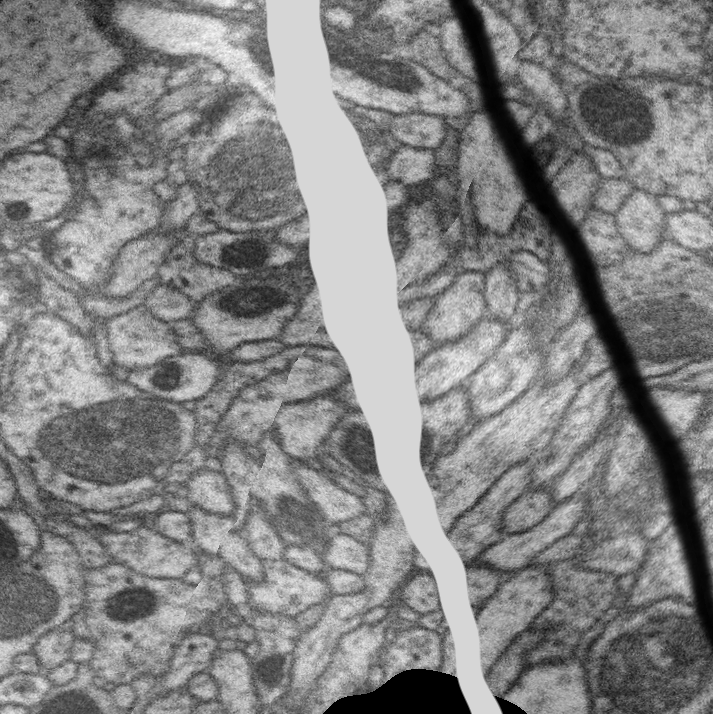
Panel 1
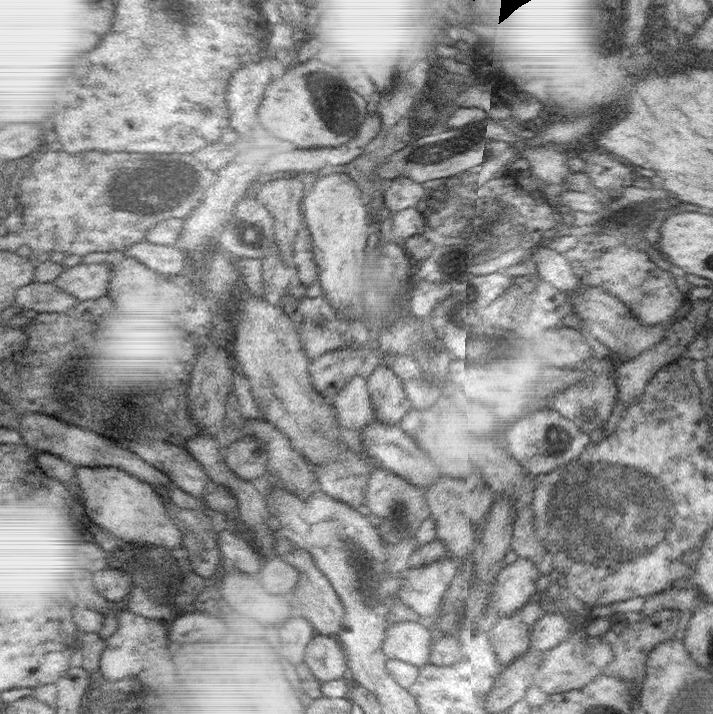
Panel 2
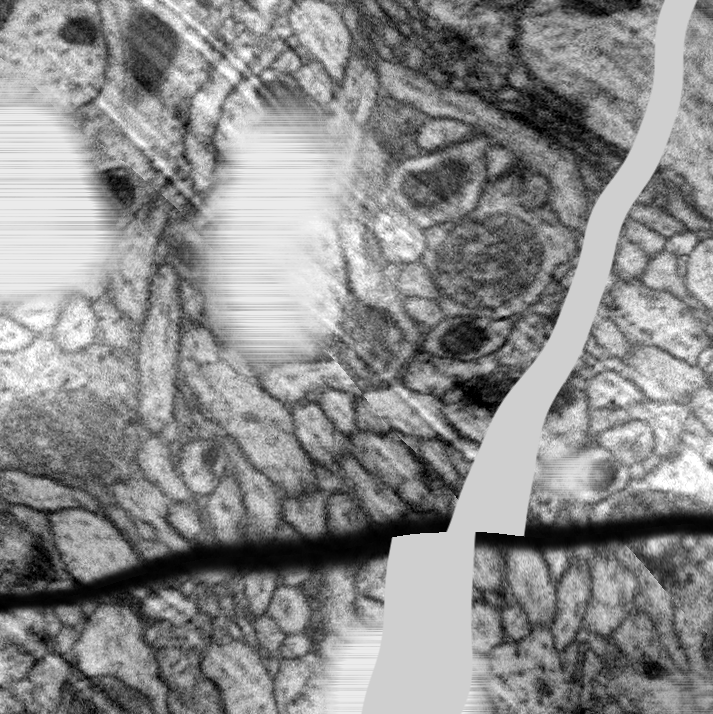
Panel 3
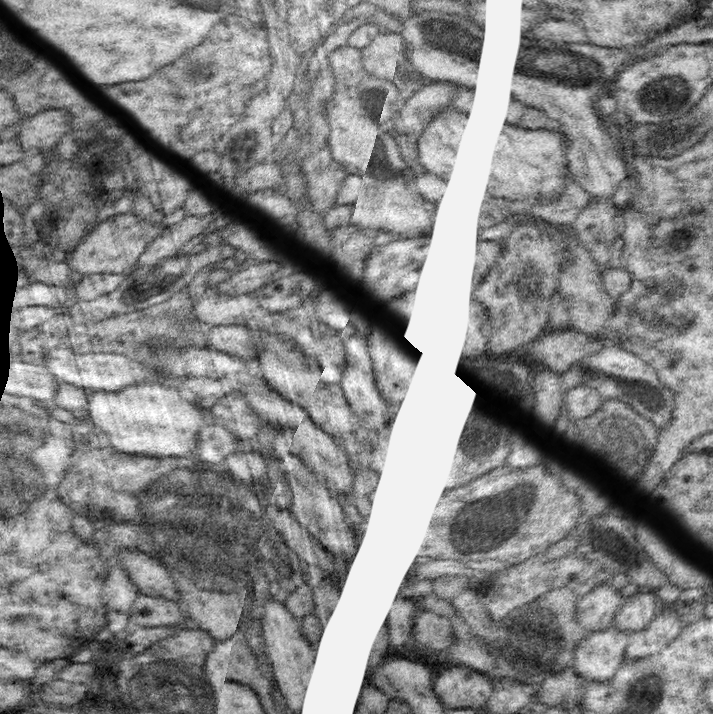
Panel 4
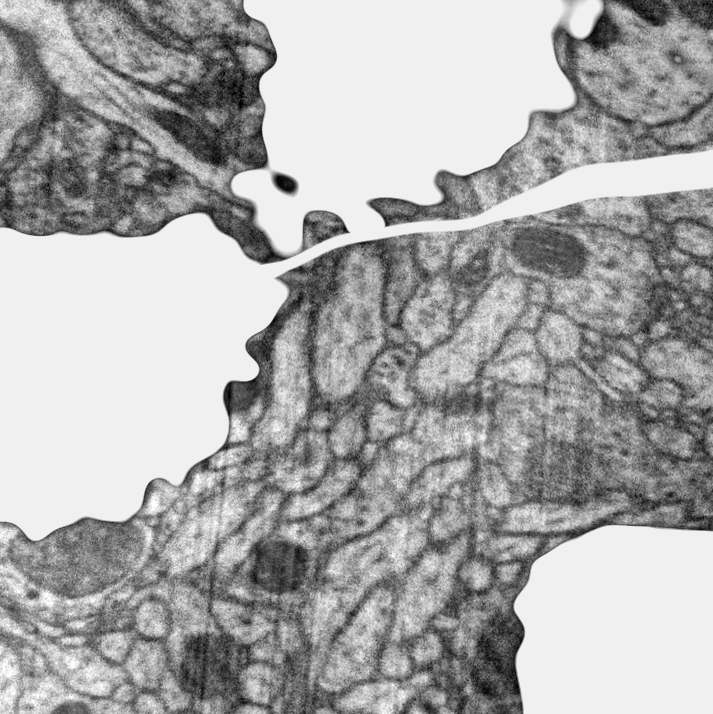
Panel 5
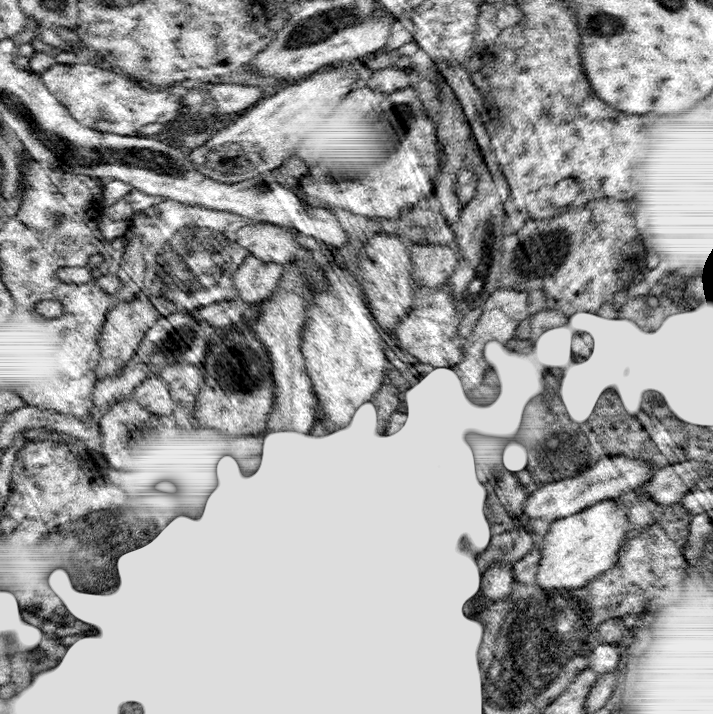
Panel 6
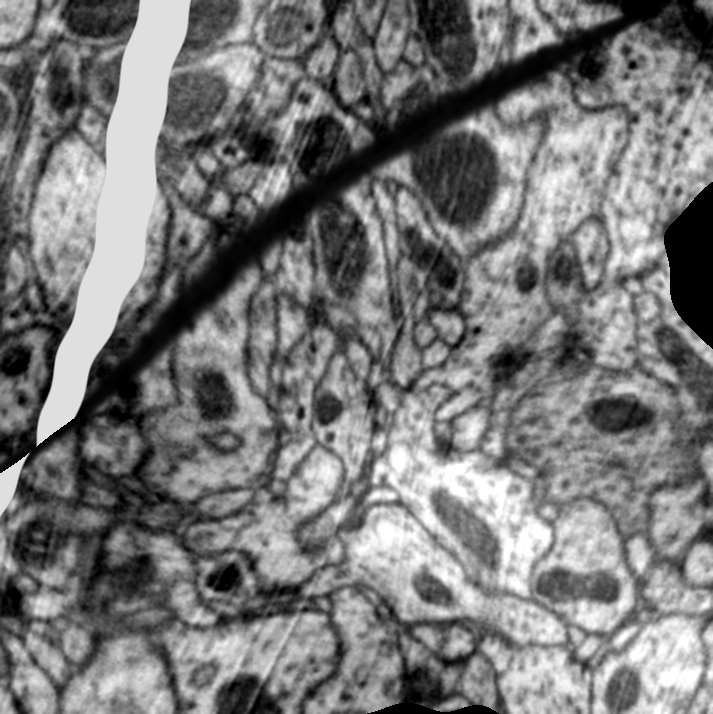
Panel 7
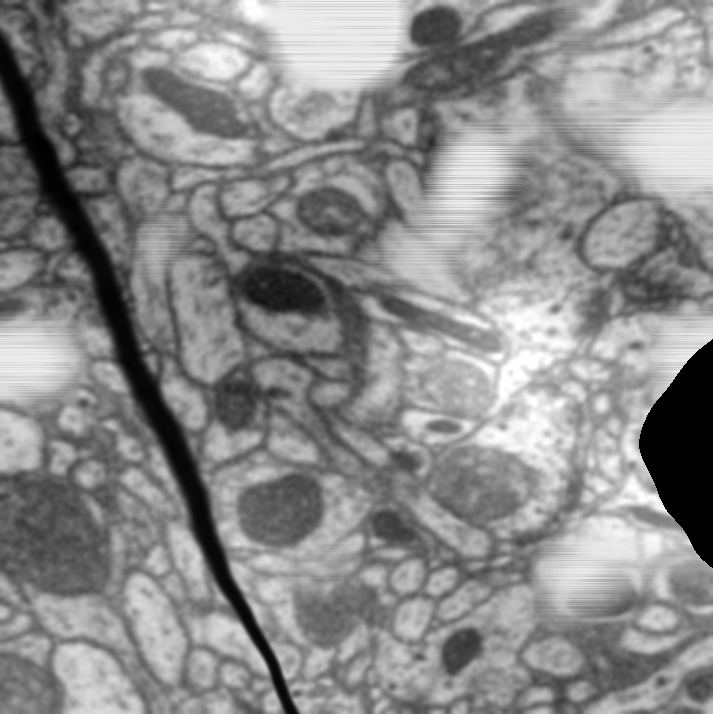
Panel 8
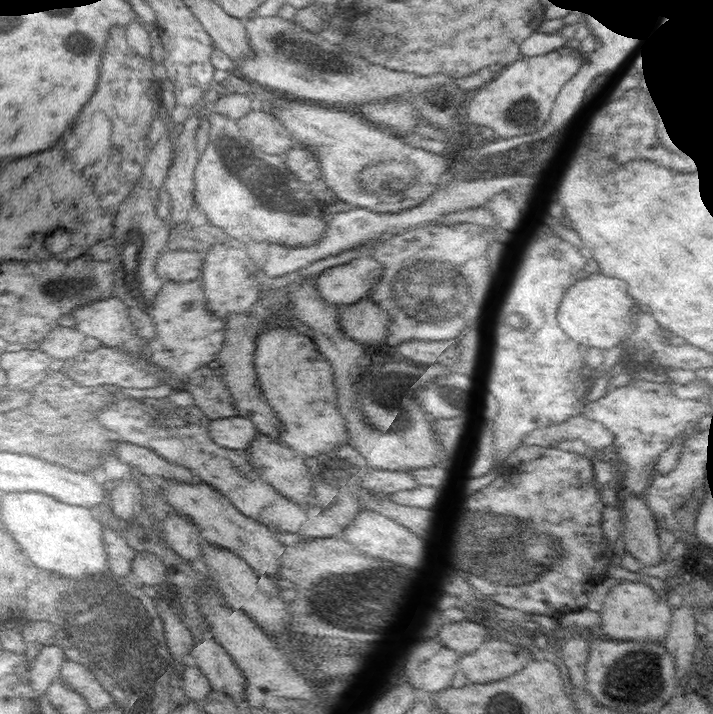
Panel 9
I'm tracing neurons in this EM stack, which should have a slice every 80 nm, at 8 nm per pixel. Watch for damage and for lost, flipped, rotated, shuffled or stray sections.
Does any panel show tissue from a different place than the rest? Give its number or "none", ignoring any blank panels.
7

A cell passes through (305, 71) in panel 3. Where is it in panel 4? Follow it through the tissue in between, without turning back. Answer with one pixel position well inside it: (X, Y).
(387, 56)

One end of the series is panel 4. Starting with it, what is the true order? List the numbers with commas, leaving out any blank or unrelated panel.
4, 8, 9, 6, 5, 1, 2, 3

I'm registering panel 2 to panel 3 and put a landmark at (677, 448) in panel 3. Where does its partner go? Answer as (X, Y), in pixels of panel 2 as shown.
(638, 417)

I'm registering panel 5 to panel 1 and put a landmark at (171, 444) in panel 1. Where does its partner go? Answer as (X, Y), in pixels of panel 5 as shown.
(128, 561)

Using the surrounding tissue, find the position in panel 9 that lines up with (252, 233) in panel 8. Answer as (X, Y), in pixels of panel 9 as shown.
(359, 328)

